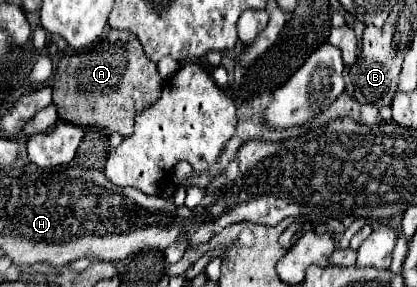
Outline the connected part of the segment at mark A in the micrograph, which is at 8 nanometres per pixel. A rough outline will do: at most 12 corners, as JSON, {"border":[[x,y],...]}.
{"border":[[131,31],[59,59],[69,123],[127,137],[163,79]]}

